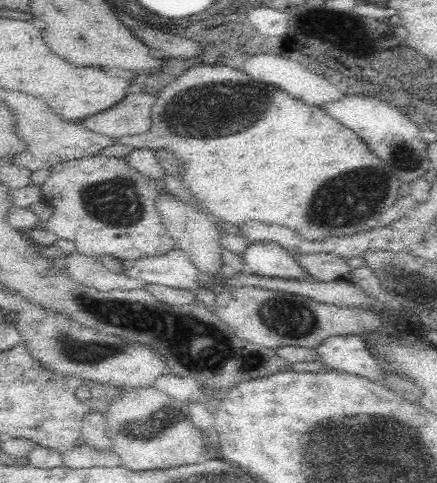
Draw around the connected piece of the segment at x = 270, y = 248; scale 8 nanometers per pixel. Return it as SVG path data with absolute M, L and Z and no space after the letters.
M250 241L241 253L251 273L272 278L312 279L295 261L292 253L274 241Z

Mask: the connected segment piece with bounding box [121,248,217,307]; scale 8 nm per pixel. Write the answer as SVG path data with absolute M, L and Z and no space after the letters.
M174 248L164 255L142 256L136 259L132 268L121 273L146 284L191 290L195 298L208 307L216 300L217 290L198 282L198 267L190 263L182 249Z

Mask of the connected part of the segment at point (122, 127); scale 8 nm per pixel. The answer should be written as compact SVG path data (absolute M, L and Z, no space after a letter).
M129 92L110 108L78 120L80 126L96 134L114 139L132 136L150 130L150 111L156 96L143 92Z

